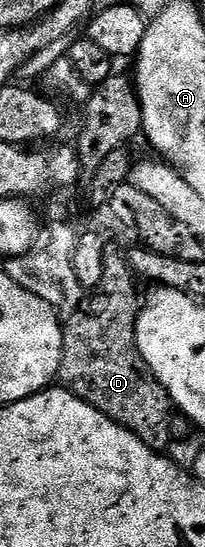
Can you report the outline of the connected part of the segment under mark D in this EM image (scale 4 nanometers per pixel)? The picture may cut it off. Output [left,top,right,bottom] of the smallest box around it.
[57,261,173,453]

